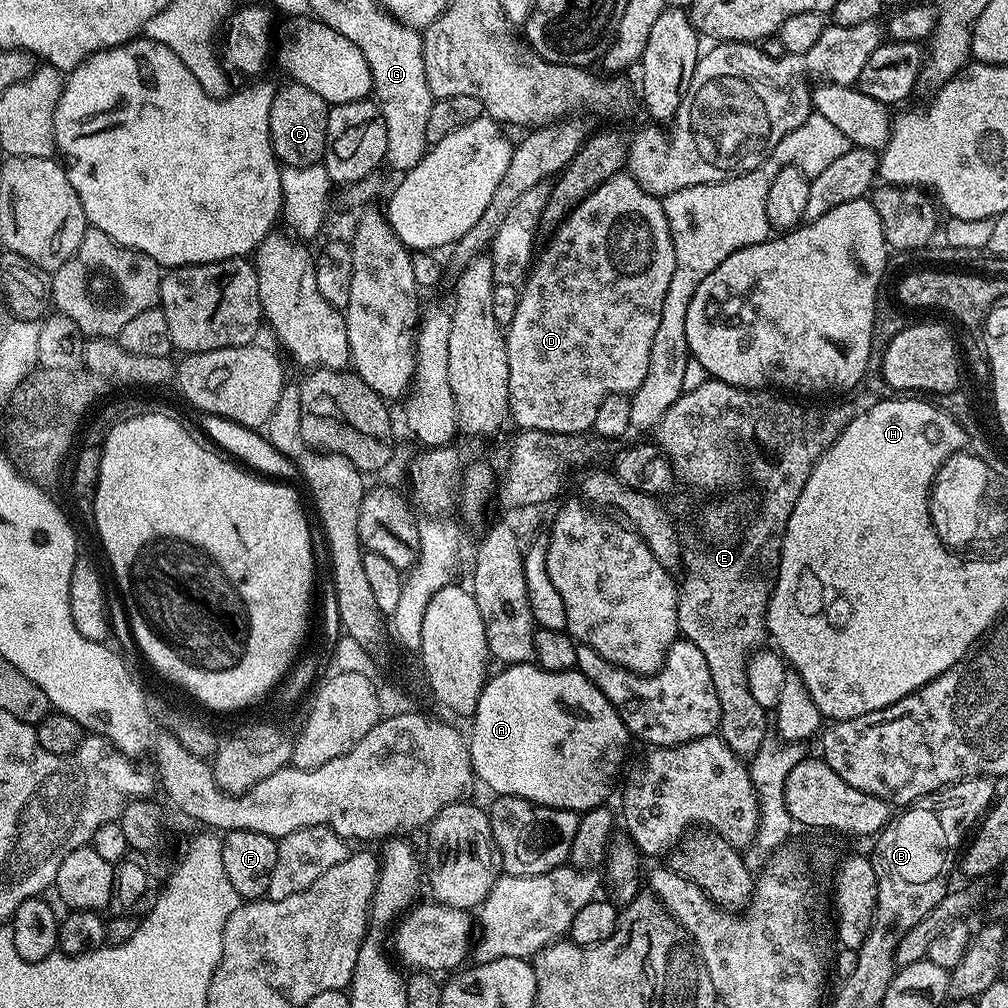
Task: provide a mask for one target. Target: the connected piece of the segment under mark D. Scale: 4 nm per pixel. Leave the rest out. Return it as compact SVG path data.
M627 174L612 176L605 184L598 186L598 190L591 192L565 218L563 224L551 235L550 240L552 242L548 249L541 258L539 255L538 261L523 283L518 314L514 314L514 322L506 329L506 350L510 366L508 410L511 423L516 423L517 429L578 436L587 433L595 425L598 406L605 396L615 392L631 394L638 386L642 386L642 378L646 378L646 370L650 366L650 350L654 346L654 334L658 334L658 326L662 322L662 306L666 302L666 290L670 288L670 278L674 278L676 255L661 197L652 196L642 190L636 180Z

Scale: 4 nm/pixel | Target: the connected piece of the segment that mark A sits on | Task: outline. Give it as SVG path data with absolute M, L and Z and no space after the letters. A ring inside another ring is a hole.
M535 663L530 664L510 664L507 665L496 677L493 675L487 681L482 690L482 694L478 698L478 706L474 715L471 717L472 723L472 740L467 741L468 753L472 759L472 771L475 779L480 780L486 787L496 796L517 796L518 798L526 798L535 804L542 806L550 806L551 808L569 808L571 812L583 814L591 810L591 808L599 808L605 803L604 800L612 792L612 783L616 780L616 775L620 772L620 767L624 764L624 755L628 752L628 740L630 741L630 733L628 727L622 722L622 718L614 710L614 706L610 706L610 702L602 694L602 690L598 690L598 686L590 683L579 670L571 672L547 672L542 670Z

